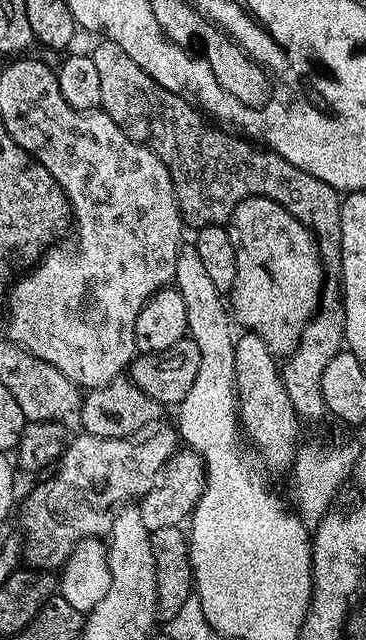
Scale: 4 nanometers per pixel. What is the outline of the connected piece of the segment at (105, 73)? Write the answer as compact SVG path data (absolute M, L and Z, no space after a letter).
M106 38L100 41L95 49L90 49L89 55L97 65L97 75L101 81L102 111L107 112L109 118L113 118L117 126L121 126L124 134L133 138L133 142L157 154L157 158L166 166L171 175L175 197L179 203L179 214L188 225L195 224L196 229L204 228L207 224L226 225L230 221L231 211L242 200L248 200L254 196L269 198L277 202L277 206L289 210L293 218L300 220L315 235L326 279L338 281L342 277L341 210L343 202L338 188L321 182L321 178L313 178L313 174L305 174L305 170L297 170L293 162L285 162L285 158L281 158L276 152L256 146L208 122L204 113L186 95L162 88L156 80L149 78L149 74L145 74L145 70L141 70L141 66L137 66L137 62L133 62L133 58L129 58L129 54L125 54L125 50L121 50L121 46L117 46L112 40Z

